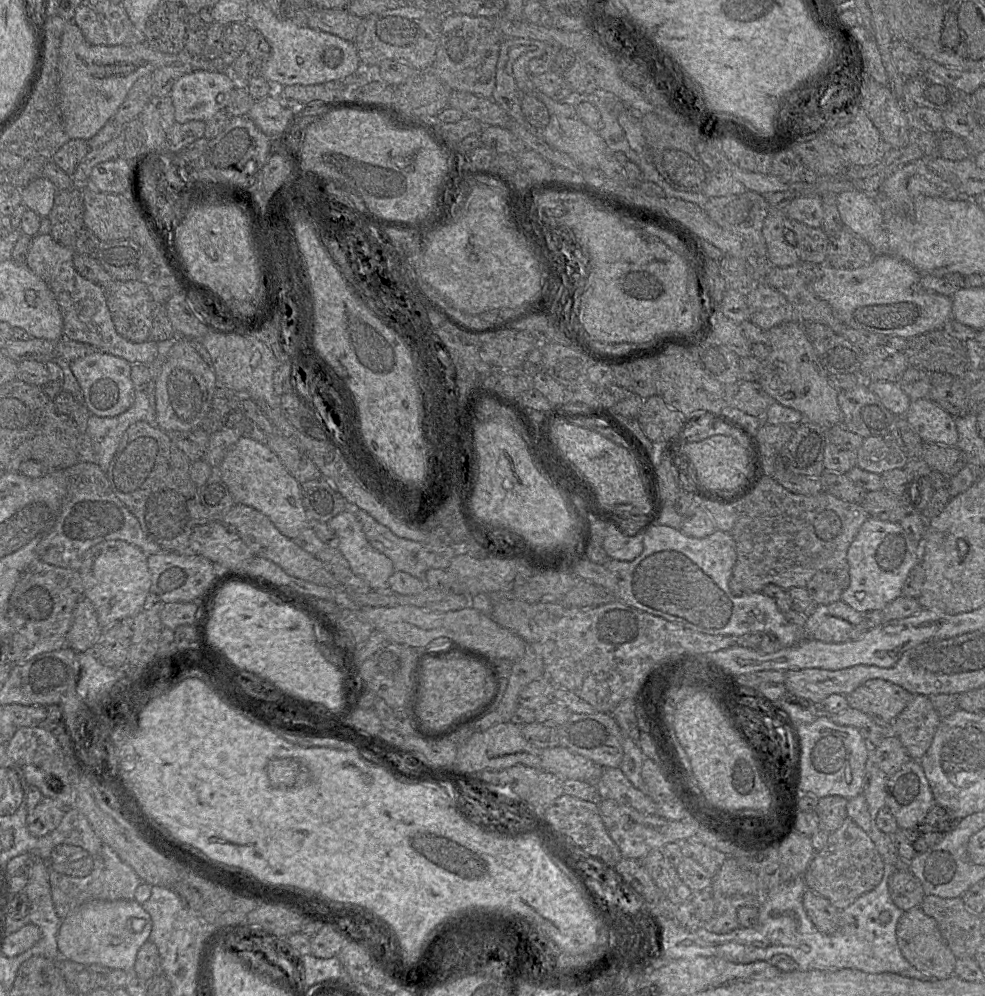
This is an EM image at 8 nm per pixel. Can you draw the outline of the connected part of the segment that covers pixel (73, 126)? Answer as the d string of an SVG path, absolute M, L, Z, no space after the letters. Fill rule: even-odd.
M67 22L59 48L59 93L63 126L70 139L90 140L114 118L133 84L155 70L189 64L195 70L224 70L219 61L208 61L202 56L185 51L167 54L149 47L145 42L122 45L93 45L83 36L80 28Z

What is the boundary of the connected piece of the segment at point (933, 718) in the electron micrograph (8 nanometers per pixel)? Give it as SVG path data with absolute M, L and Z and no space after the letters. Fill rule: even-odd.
M914 695L886 728L886 735L897 737L909 758L919 761L929 749L940 720L928 696Z

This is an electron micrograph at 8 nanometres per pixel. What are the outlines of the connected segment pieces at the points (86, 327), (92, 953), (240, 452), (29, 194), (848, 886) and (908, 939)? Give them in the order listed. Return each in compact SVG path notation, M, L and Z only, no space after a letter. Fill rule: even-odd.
M37 234L31 239L26 265L50 288L63 318L63 338L86 343L96 349L133 364L150 365L157 357L157 343L147 340L135 343L115 329L107 306L106 291L81 276L73 264L75 251L56 242L50 234Z
M89 900L65 917L57 935L60 956L82 966L99 964L133 973L140 947L149 939L152 920L133 900Z
M240 437L216 471L236 504L244 504L258 510L286 537L294 540L300 531L309 525L302 502L301 484L266 444Z
M41 176L21 189L22 203L41 218L48 217L57 191L48 178Z
M847 817L836 831L830 833L826 846L815 852L803 879L807 889L827 899L838 910L843 910L880 883L884 865L869 834Z
M920 907L903 912L896 926L896 935L903 956L916 969L936 979L946 979L954 974L957 958L941 935L936 921Z

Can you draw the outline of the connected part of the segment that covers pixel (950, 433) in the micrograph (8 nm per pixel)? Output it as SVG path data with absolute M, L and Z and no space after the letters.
M930 398L912 400L904 417L924 442L957 445L955 418Z

